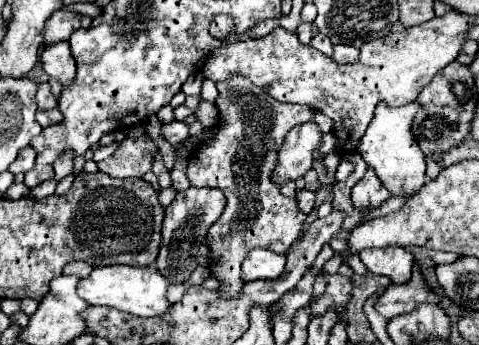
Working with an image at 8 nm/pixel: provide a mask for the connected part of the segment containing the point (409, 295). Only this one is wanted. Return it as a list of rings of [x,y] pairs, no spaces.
[[[416,260],[414,262],[414,274],[410,278],[410,282],[406,284],[390,284],[388,290],[378,298],[376,302],[376,310],[386,316],[388,320],[392,320],[394,316],[400,316],[400,314],[408,314],[416,308],[416,298],[418,298],[418,304],[438,304],[440,302],[440,296],[438,292],[426,284],[424,276],[422,276],[422,266],[420,262]]]

